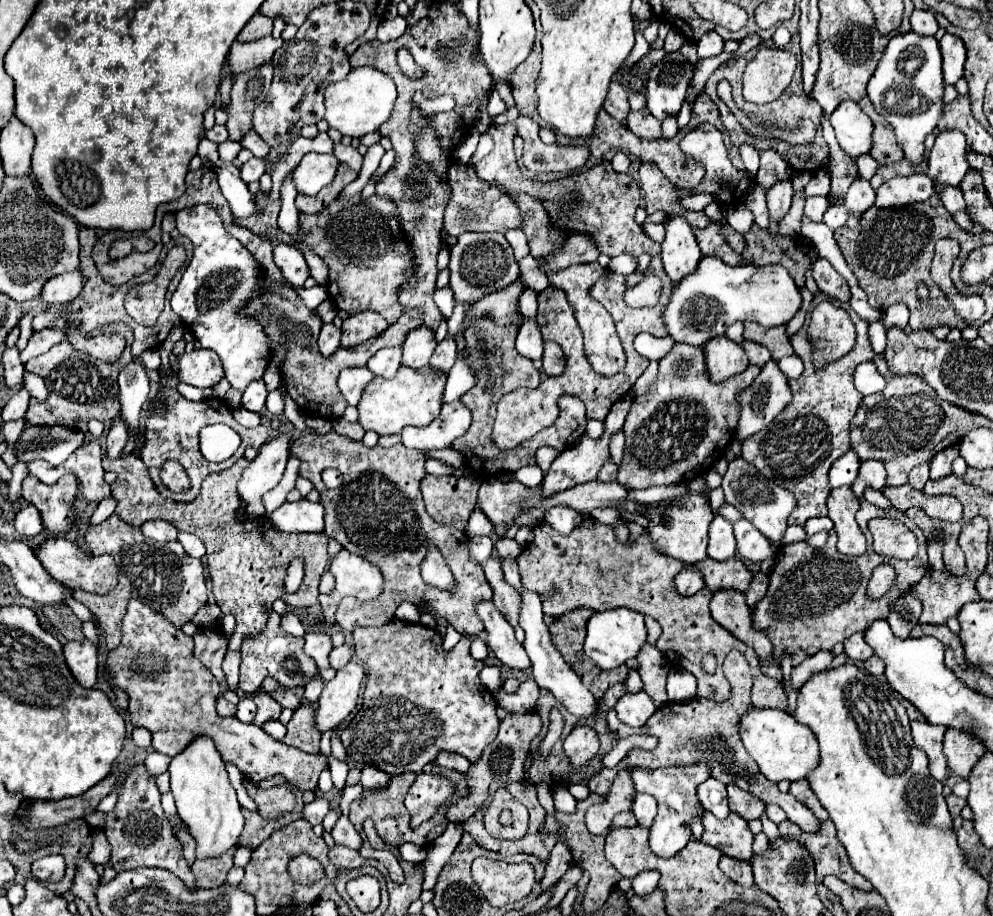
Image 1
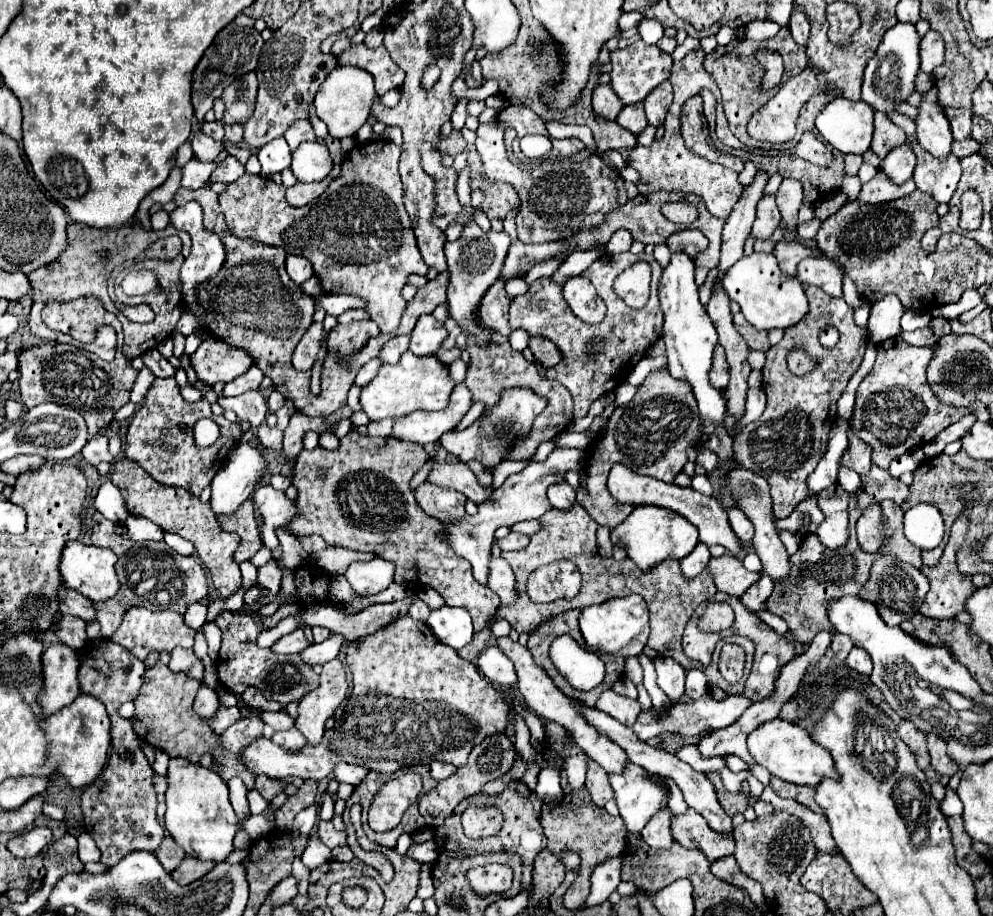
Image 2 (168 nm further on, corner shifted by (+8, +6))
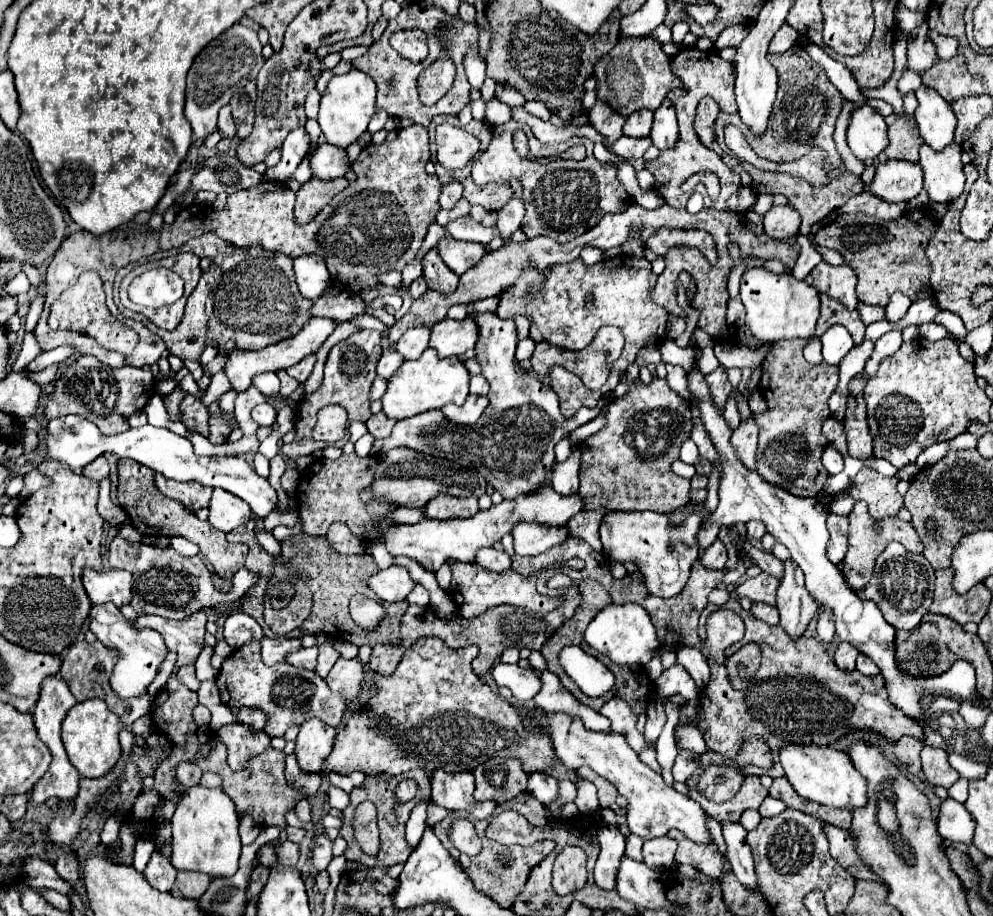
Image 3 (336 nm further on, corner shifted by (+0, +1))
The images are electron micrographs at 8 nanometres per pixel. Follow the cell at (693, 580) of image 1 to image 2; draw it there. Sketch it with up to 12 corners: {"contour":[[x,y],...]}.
{"contour":[[700,544],[680,560],[686,578],[698,576],[710,560],[708,546]]}

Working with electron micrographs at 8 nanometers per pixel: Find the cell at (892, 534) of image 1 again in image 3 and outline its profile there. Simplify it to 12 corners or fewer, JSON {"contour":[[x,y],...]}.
{"contour":[[862,467],[846,491],[872,517],[904,507],[896,477]]}

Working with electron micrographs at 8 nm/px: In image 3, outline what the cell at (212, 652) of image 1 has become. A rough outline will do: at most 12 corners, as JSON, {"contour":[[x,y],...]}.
{"contour":[[194,665],[180,667],[178,675],[180,683],[198,691],[200,681],[196,679]]}

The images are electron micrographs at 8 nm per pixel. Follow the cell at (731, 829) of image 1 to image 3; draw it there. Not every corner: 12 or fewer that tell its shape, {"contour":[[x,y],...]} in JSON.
{"contour":[[672,829],[678,841],[676,861],[698,867],[708,877],[720,877],[724,855],[716,843],[694,843]]}

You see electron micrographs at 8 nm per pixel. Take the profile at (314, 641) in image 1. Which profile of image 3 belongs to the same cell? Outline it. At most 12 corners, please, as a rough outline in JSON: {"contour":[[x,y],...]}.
{"contour":[[262,639],[262,661],[286,661],[286,655],[302,649],[300,639]]}

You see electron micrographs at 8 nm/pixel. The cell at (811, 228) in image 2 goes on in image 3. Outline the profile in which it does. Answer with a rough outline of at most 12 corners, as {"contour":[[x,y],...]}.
{"contour":[[798,235],[800,255],[792,267],[796,279],[804,279],[820,261],[820,253]]}

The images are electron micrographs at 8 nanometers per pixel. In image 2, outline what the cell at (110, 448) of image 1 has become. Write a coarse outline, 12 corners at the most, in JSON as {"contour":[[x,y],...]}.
{"contour":[[96,434],[82,448],[82,458],[96,466],[112,462],[108,438]]}

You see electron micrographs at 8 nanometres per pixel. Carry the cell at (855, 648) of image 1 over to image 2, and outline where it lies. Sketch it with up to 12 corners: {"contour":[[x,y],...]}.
{"contour":[[834,634],[832,652],[840,662],[852,650],[852,640],[844,634]]}

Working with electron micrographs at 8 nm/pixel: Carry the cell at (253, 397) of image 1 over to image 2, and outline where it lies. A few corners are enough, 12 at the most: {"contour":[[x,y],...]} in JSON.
{"contour":[[260,390],[236,398],[220,398],[220,406],[234,410],[240,422],[256,430],[268,416]]}

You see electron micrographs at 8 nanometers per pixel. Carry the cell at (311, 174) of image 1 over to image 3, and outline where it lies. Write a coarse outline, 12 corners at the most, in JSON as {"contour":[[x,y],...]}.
{"contour":[[318,145],[310,153],[314,179],[330,181],[348,169],[344,149]]}

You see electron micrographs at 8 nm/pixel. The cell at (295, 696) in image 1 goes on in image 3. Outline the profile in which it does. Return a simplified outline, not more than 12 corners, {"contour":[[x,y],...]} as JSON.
{"contour":[[240,707],[240,723],[264,729],[268,715],[254,707]]}

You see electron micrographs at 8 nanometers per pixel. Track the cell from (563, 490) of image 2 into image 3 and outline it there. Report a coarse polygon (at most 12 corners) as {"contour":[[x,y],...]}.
{"contour":[[580,449],[556,463],[550,483],[560,495],[578,493]]}

